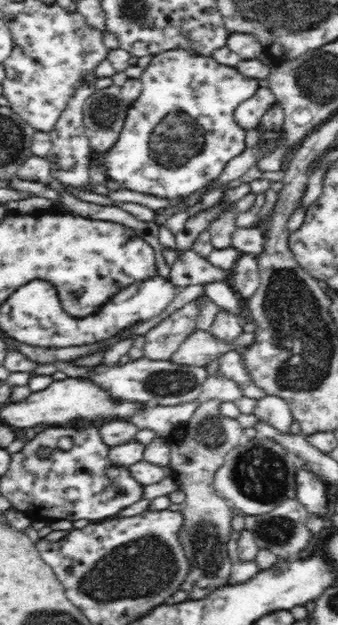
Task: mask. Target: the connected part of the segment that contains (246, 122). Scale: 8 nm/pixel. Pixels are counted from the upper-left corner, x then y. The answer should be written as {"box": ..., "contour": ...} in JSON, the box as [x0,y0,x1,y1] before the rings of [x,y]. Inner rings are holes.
{"box":[234,84,277,131],"contour":[[[261,84],[252,98],[248,98],[248,100],[240,104],[240,107],[234,112],[234,118],[245,131],[260,129],[264,112],[274,102],[277,102],[274,93],[268,86]]]}

